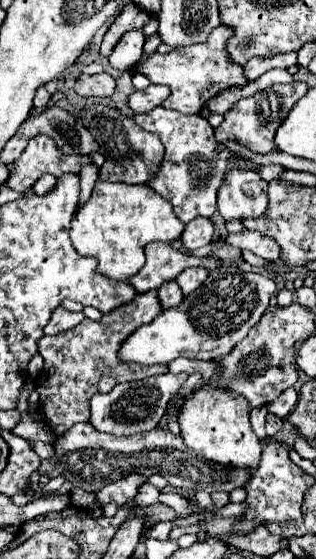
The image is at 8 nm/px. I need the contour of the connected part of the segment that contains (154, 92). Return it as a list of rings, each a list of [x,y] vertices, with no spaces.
[[[150,85],[144,91],[134,91],[128,99],[128,105],[134,113],[148,113],[154,107],[162,105],[162,101],[170,95],[168,85]]]

